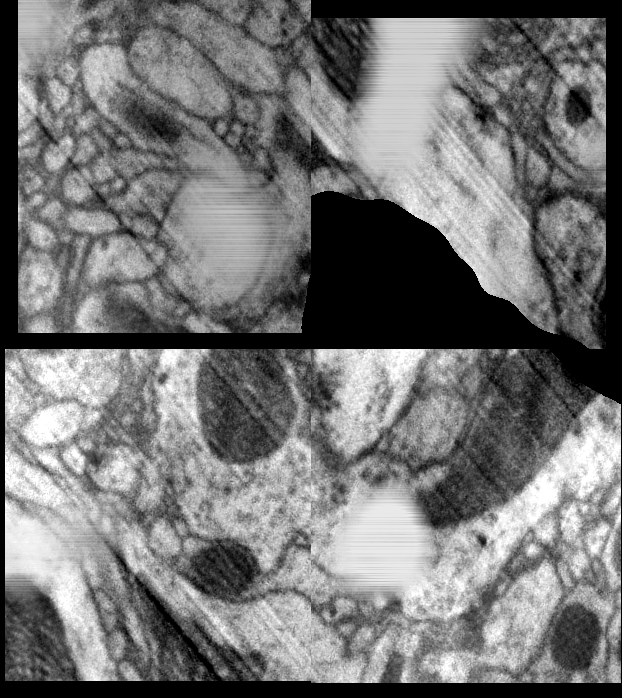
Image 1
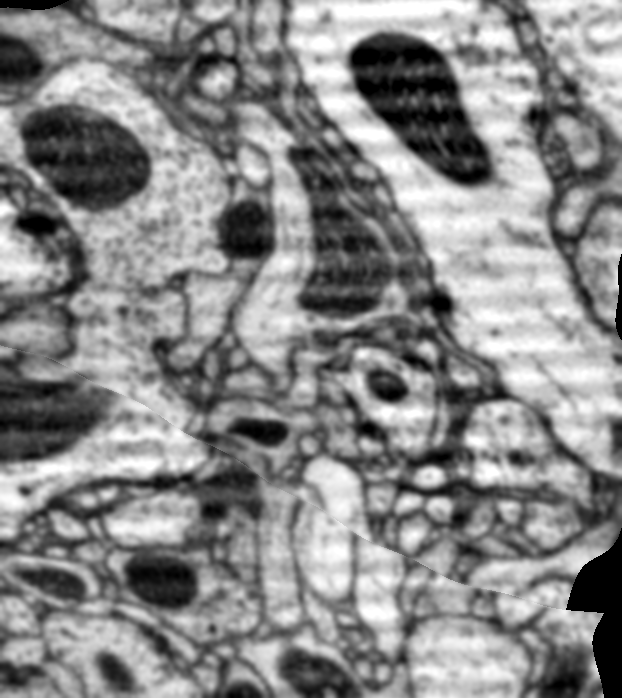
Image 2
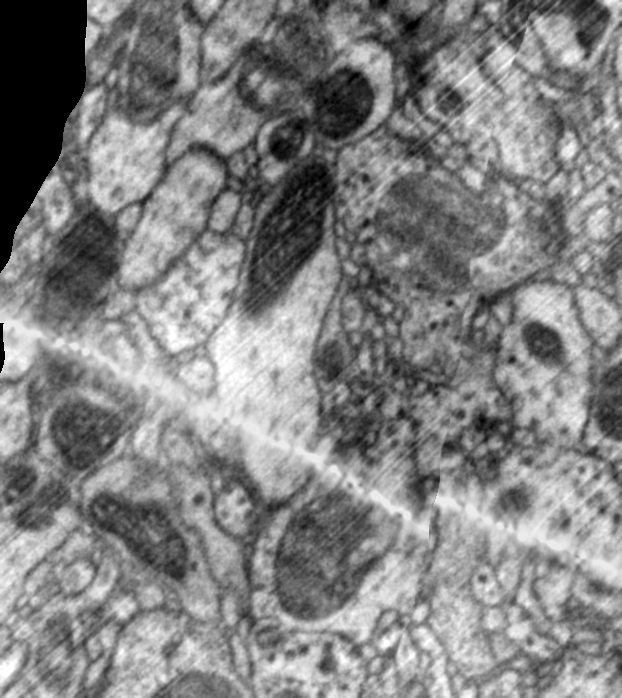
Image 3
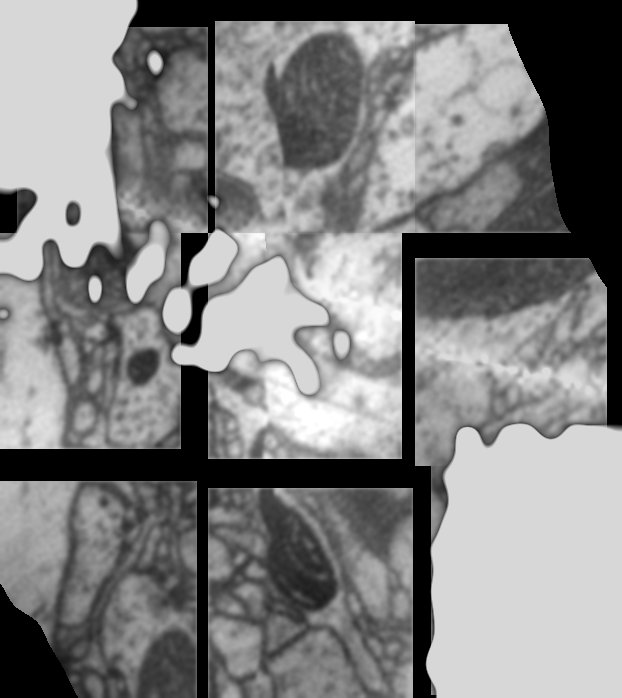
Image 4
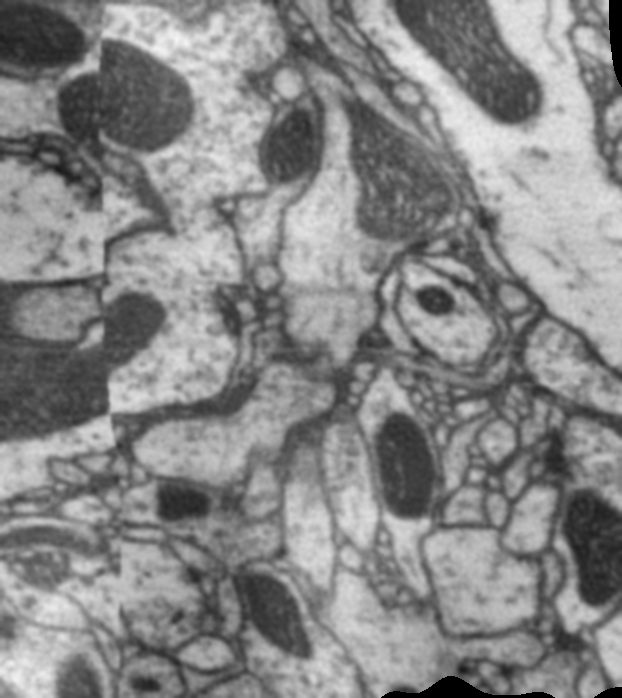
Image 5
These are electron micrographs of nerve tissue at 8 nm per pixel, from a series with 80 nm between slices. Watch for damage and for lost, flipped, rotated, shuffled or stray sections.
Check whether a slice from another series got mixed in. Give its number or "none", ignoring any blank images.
3

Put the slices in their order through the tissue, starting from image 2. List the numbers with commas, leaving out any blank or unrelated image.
2, 1, 5, 4

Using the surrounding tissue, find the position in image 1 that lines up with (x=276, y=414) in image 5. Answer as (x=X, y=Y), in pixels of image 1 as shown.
(x=452, y=678)

